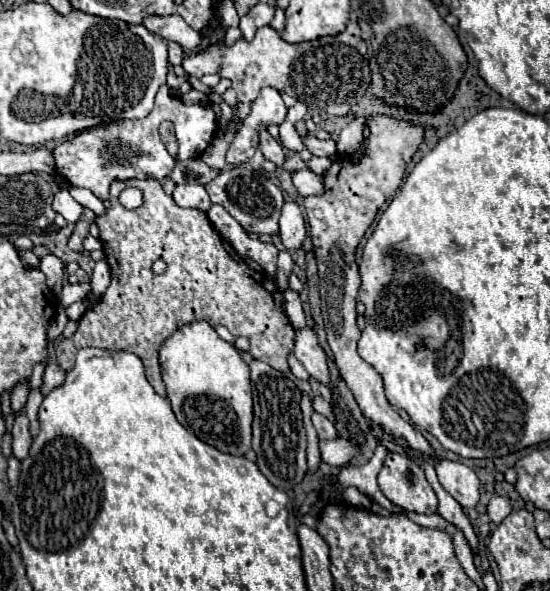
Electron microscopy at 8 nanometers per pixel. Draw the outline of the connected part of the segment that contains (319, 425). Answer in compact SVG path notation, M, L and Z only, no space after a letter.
M313 411L313 413L311 413L311 423L313 423L313 427L317 429L319 439L335 439L335 437L337 437L337 431L335 431L333 423L331 423L325 415Z

